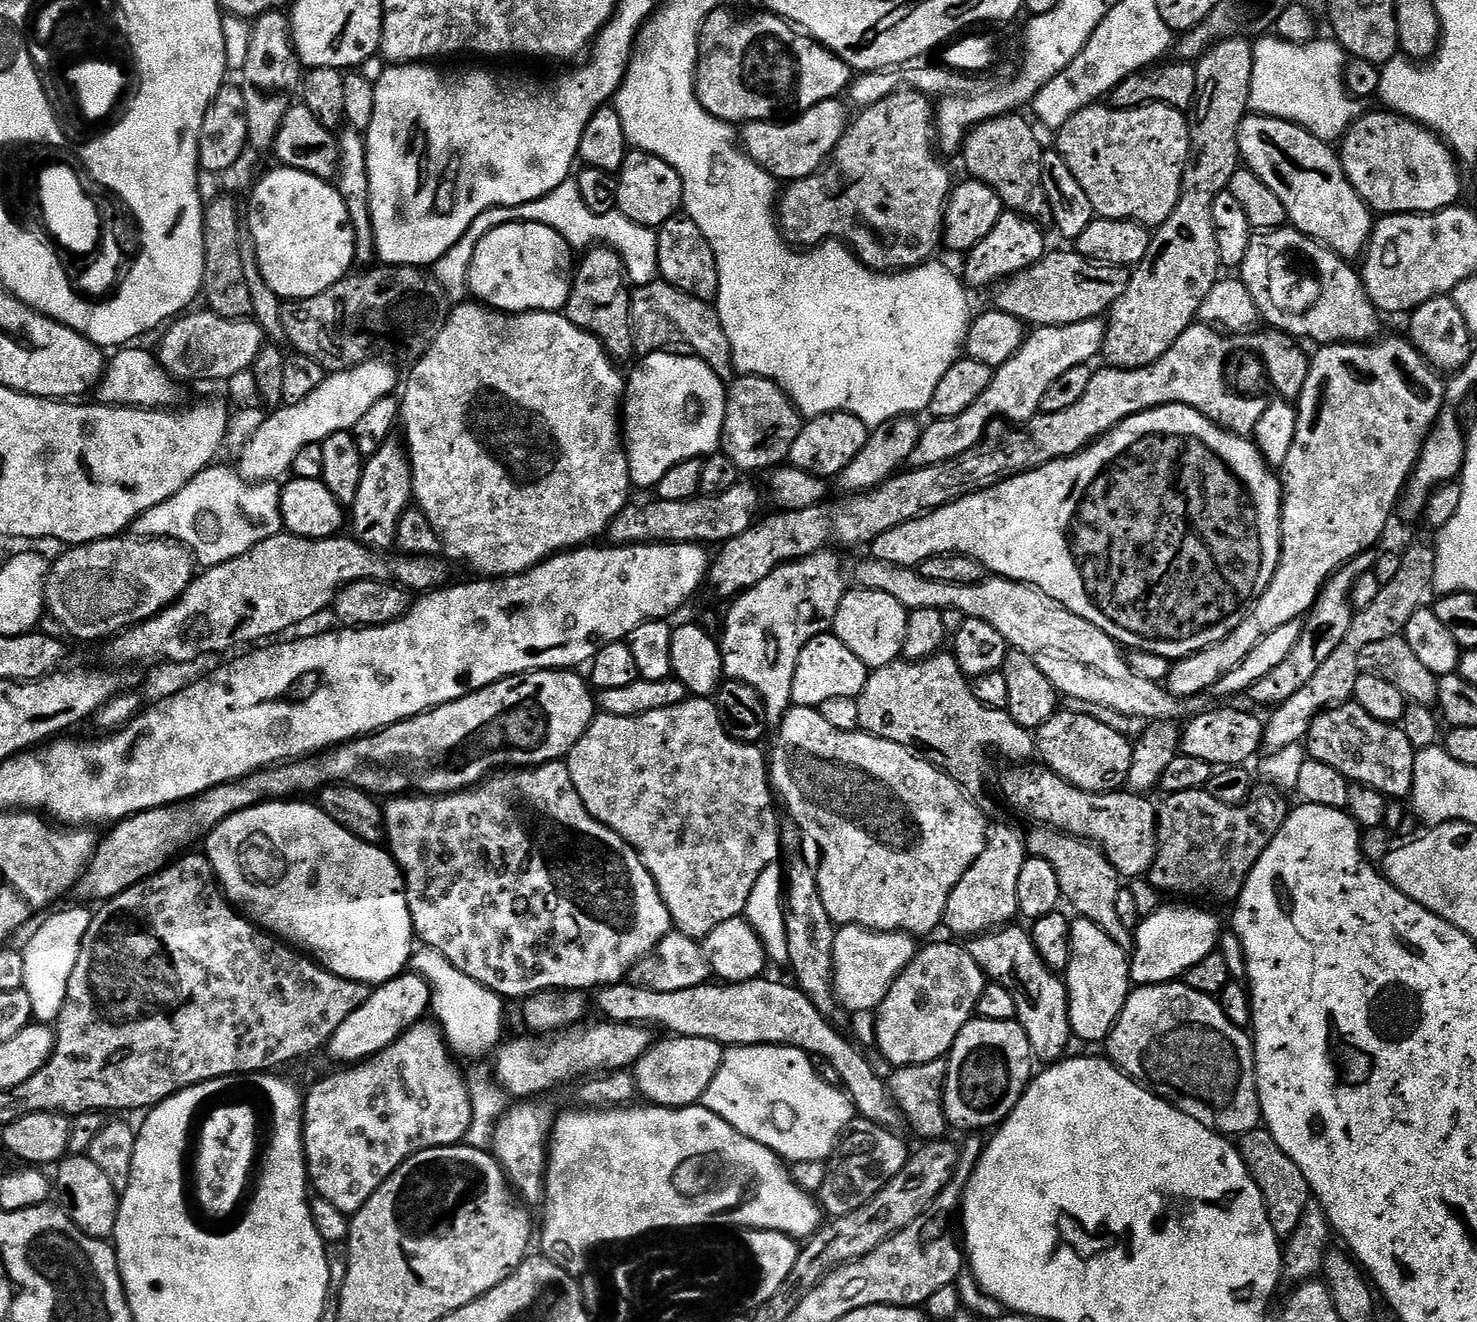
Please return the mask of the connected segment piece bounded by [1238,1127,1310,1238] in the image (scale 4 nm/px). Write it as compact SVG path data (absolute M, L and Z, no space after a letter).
M1263 1127L1246 1133L1238 1140L1238 1147L1240 1156L1260 1187L1260 1193L1264 1195L1264 1204L1268 1207L1268 1217L1276 1235L1281 1238L1291 1236L1310 1207L1310 1189L1302 1170L1281 1150L1278 1142L1274 1142L1272 1135Z

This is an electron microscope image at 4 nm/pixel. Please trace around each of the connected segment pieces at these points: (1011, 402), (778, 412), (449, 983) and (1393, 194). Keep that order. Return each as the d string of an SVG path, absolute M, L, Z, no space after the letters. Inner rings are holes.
M1097 318L1049 328L1037 327L1029 331L1023 346L1001 368L993 371L990 386L986 386L986 394L982 394L982 398L978 398L970 410L962 410L962 414L952 420L933 419L932 425L929 428L927 425L921 431L920 441L914 454L910 454L908 464L913 468L934 466L980 447L985 439L984 431L995 416L1005 416L1015 422L1031 420L1040 412L1042 394L1046 394L1050 382L1066 374L1066 370L1074 370L1074 366L1091 365L1092 359L1101 355L1104 348L1104 326L1105 321Z
M761 376L733 379L727 393L723 455L732 459L744 474L760 472L763 468L772 470L783 465L802 427L802 417L792 399L774 381Z
M420 946L413 951L410 968L428 984L430 993L430 1012L448 1047L457 1057L484 1056L493 1051L501 1043L504 1032L505 1001L491 992L486 986L474 982L462 970L458 970L438 950ZM460 1055L460 1056L459 1056Z
M1379 111L1361 115L1342 137L1344 173L1356 193L1376 214L1438 213L1453 207L1459 201L1461 169L1452 149L1423 124Z

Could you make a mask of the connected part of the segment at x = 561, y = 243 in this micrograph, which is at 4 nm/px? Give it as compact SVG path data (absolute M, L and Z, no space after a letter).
M541 223L503 224L478 244L469 264L471 295L497 311L557 312L568 304L574 279L574 250L552 227Z

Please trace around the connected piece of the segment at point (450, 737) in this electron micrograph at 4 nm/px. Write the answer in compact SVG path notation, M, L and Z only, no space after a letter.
M545 670L523 672L521 676L507 676L505 680L494 682L477 692L469 692L454 702L431 708L420 716L400 720L389 728L372 733L371 736L360 736L346 744L337 744L319 758L301 758L262 768L242 777L241 780L219 784L217 788L203 792L187 802L167 808L151 808L149 812L129 816L127 820L119 821L105 840L103 837L99 841L96 853L92 855L91 862L80 878L78 893L80 892L84 900L113 900L127 888L133 888L149 876L155 876L178 854L175 852L195 840L203 841L208 833L214 831L235 812L253 808L256 804L296 798L299 797L296 796L299 792L315 793L325 786L343 786L357 788L373 798L395 798L405 794L447 796L449 792L463 792L476 787L481 780L493 775L497 770L535 768L537 764L563 761L572 751L572 747L580 741L585 730L592 725L598 712L598 704L589 681L585 677L583 680L582 677L575 676L576 674L572 670Z

